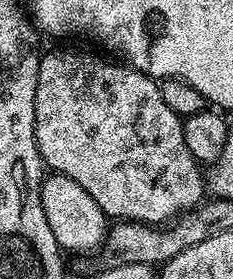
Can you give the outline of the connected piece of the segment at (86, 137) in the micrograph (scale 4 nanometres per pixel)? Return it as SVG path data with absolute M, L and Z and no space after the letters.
M84 51L41 54L34 101L38 149L45 168L78 181L109 220L164 225L200 206L206 195L206 179L186 145L184 119L162 101L160 83L120 63L107 63Z

